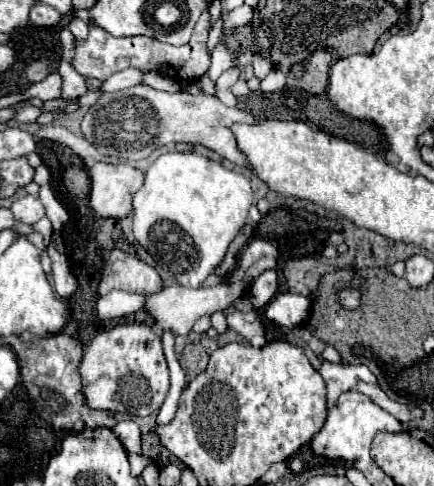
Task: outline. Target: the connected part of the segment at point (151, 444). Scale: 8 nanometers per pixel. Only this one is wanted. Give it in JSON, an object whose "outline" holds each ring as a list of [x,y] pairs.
{"outline":[[[154,431],[142,435],[142,455],[148,457],[148,459],[158,461],[160,467],[164,467],[164,465],[168,465],[168,463],[174,463],[174,465],[178,465],[180,469],[184,469],[184,465],[160,443],[160,439],[158,439],[158,435],[156,435]]]}

